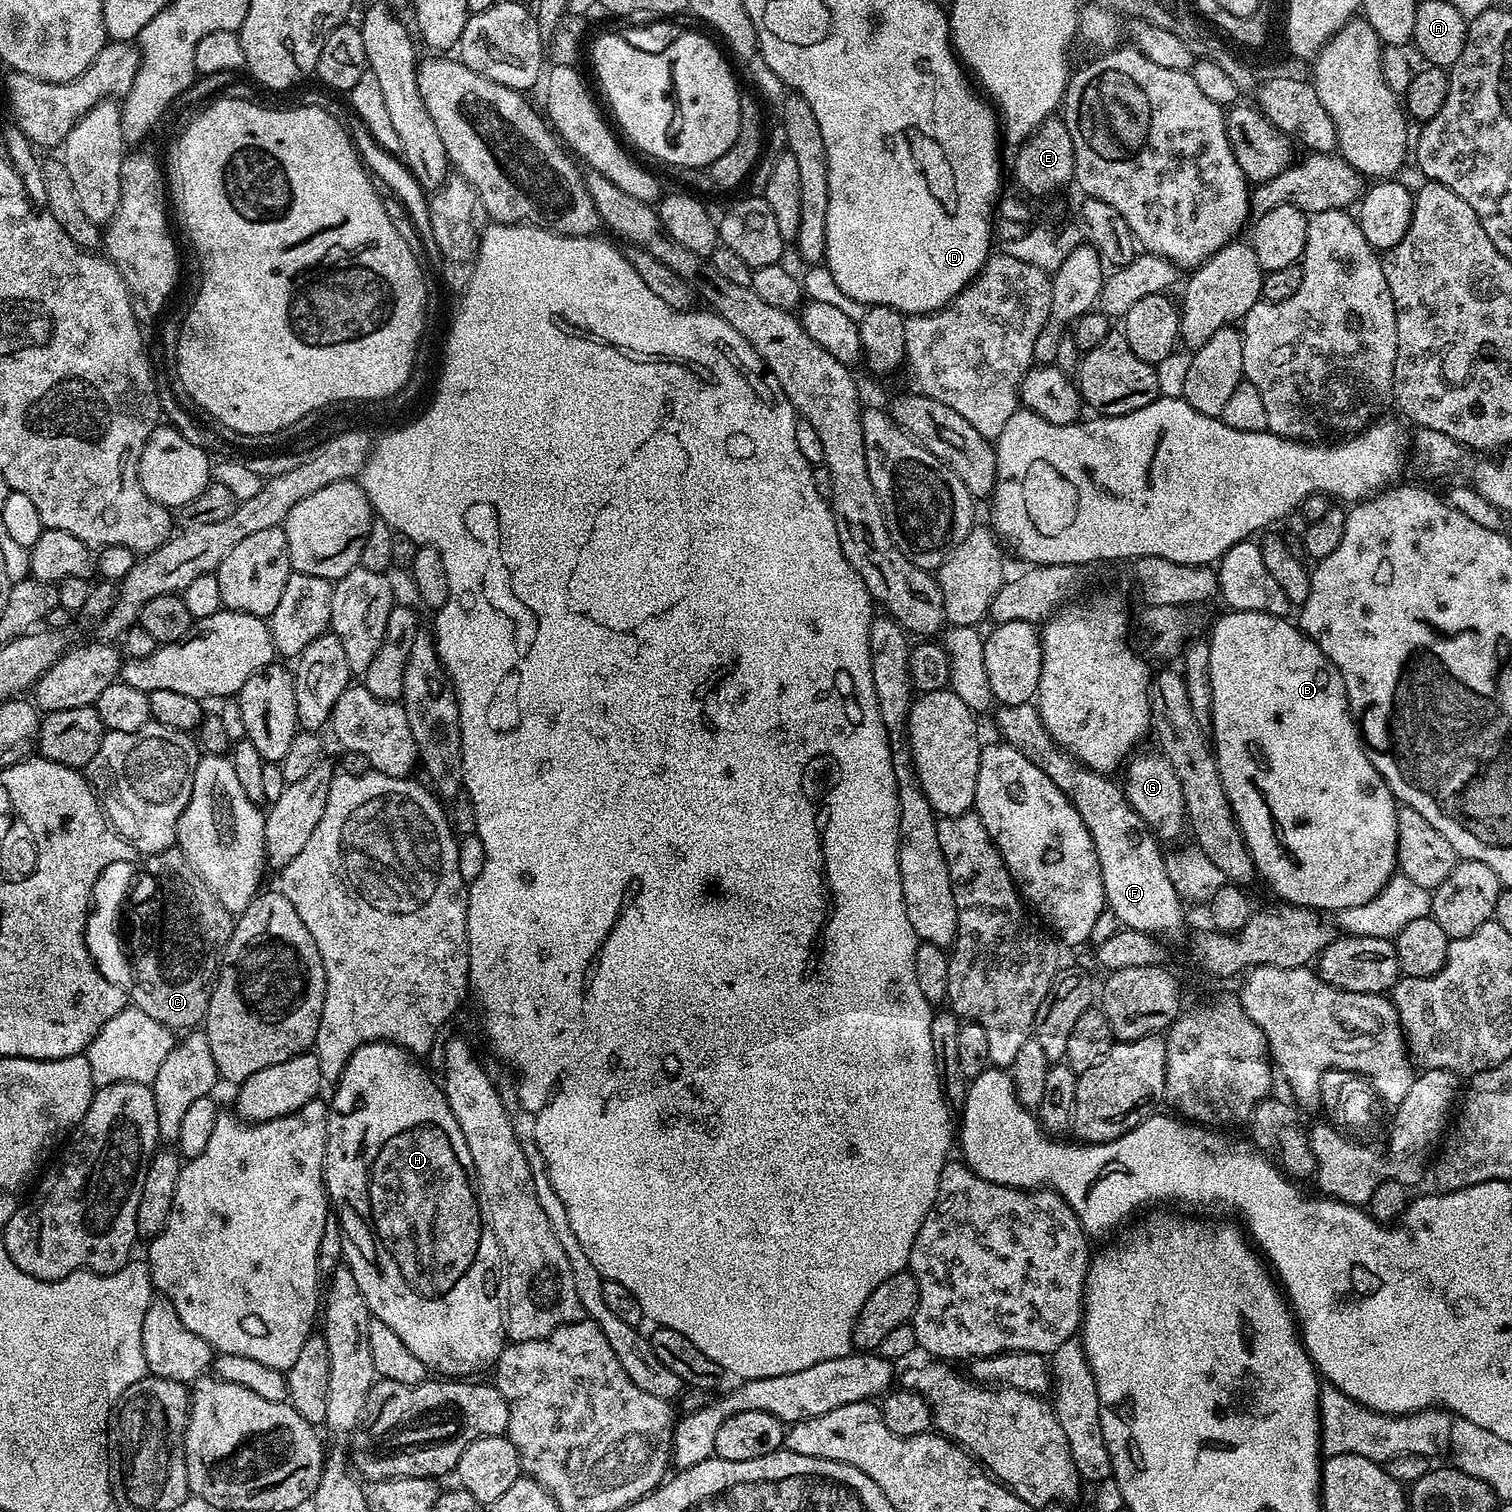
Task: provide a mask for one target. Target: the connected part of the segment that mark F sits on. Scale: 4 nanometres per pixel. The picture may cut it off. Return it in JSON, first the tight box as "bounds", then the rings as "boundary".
{"bounds":[995,703,1184,936],"boundary":[[[1035,703],[1013,708],[1000,706],[995,709],[995,712],[996,728],[1004,735],[1001,736],[1003,743],[1009,744],[1011,748],[1017,748],[1022,755],[1030,758],[1030,762],[1034,762],[1034,766],[1038,766],[1038,770],[1042,770],[1042,774],[1046,774],[1050,778],[1050,782],[1054,782],[1054,786],[1058,786],[1058,790],[1062,790],[1062,794],[1066,794],[1066,798],[1074,806],[1074,810],[1078,810],[1082,822],[1086,822],[1086,830],[1090,830],[1090,838],[1094,842],[1095,853],[1098,854],[1099,869],[1102,870],[1104,898],[1109,911],[1118,917],[1123,927],[1136,929],[1139,932],[1163,936],[1162,934],[1176,931],[1184,920],[1183,901],[1180,900],[1172,882],[1166,876],[1164,855],[1162,848],[1159,848],[1161,845],[1157,837],[1130,806],[1128,799],[1124,796],[1123,787],[1117,781],[1115,784],[1107,775],[1084,767],[1069,752],[1065,752],[1063,748],[1057,746],[1050,738],[1046,726],[1042,726],[1040,711],[1037,710]]]}

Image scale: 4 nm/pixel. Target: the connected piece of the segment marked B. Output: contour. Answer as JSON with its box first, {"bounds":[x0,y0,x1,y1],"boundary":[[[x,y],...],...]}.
{"bounds":[1210,610,1398,910],"boundary":[[[1228,610],[1225,613],[1225,616],[1221,620],[1219,617],[1210,629],[1210,686],[1212,687],[1210,740],[1214,745],[1218,774],[1222,778],[1226,798],[1230,802],[1240,833],[1244,835],[1245,846],[1253,858],[1259,879],[1264,879],[1280,895],[1279,899],[1283,903],[1297,904],[1299,908],[1339,910],[1350,906],[1362,906],[1362,902],[1370,902],[1370,898],[1378,895],[1386,886],[1388,879],[1397,871],[1398,801],[1370,762],[1361,729],[1348,706],[1348,691],[1342,674],[1306,633],[1301,632],[1293,621],[1291,624],[1291,619],[1261,612]]]}

